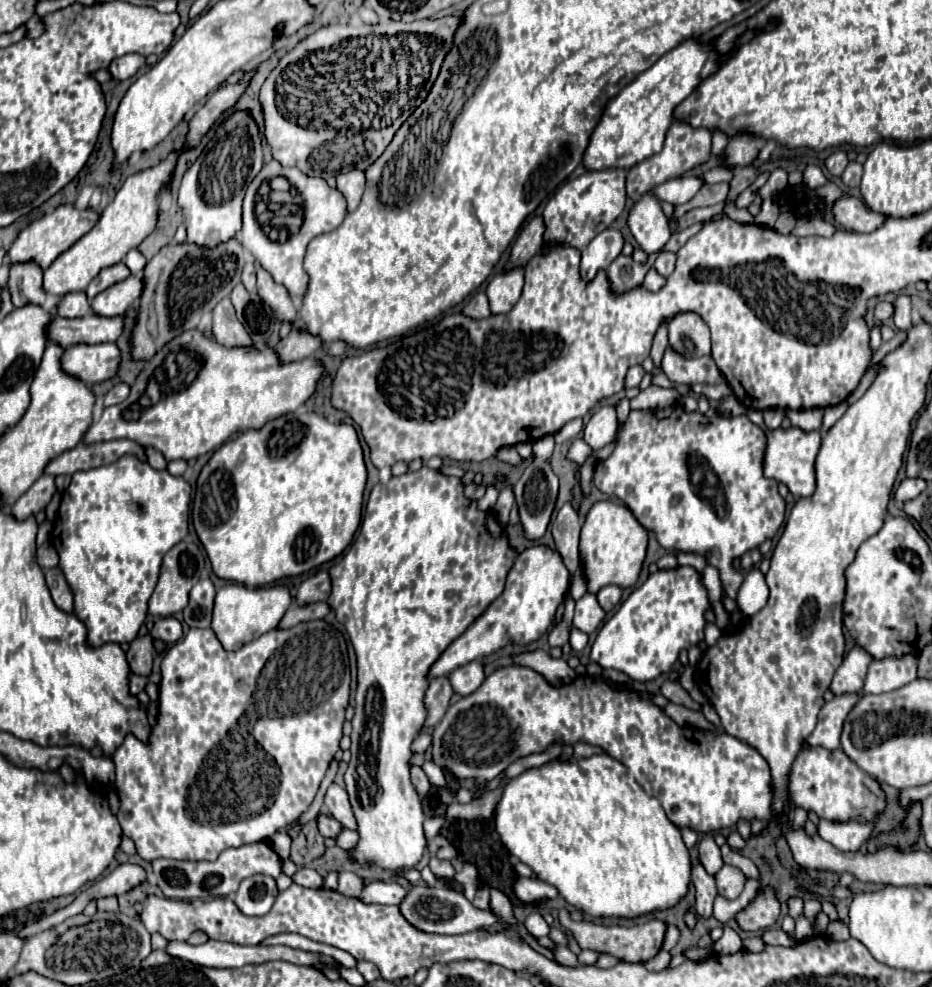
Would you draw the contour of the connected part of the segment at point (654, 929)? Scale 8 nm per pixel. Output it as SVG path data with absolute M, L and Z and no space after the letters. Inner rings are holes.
M560 910L558 916L560 924L564 926L564 930L578 942L580 948L588 948L588 950L596 950L596 952L606 952L612 954L618 960L624 962L646 962L650 958L654 958L662 946L664 940L664 930L666 924L660 920L650 920L646 924L640 926L632 926L632 928L624 928L624 926L602 926L602 924L592 924L592 922L574 922L566 910Z

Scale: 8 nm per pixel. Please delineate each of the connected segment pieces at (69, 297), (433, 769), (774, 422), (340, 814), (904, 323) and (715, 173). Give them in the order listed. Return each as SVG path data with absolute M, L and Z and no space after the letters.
M68 292L58 298L56 312L64 318L82 318L90 312L90 302L86 292Z
M424 760L422 770L426 772L426 776L428 776L428 780L430 780L430 784L432 784L434 788L442 788L442 786L446 786L446 776L444 776L442 768L438 768L432 760Z
M770 408L770 410L764 410L764 422L768 428L778 428L782 424L782 420L786 418L786 410L784 408Z
M330 784L324 796L324 806L328 808L330 816L334 816L342 826L356 830L356 820L352 818L352 808L350 808L348 794L344 788L340 788L338 784Z
M898 296L894 302L894 324L898 330L912 328L912 304L908 296Z
M714 168L706 174L702 174L704 182L708 184L718 184L718 182L730 182L734 178L734 170L732 168Z

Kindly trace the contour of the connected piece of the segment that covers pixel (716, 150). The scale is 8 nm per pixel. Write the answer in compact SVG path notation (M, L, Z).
M714 132L714 134L712 134L712 154L714 154L714 156L724 154L726 146L728 146L728 138L726 138L722 132Z

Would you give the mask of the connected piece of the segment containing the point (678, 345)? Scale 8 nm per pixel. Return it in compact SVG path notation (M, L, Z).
M680 314L668 324L668 346L684 358L710 354L710 330L698 314Z

